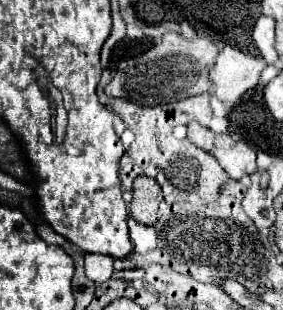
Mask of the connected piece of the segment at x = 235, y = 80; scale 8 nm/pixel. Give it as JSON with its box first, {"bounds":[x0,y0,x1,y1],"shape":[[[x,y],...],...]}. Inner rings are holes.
{"bounds":[210,45,266,103],"shape":[[[226,45],[210,69],[212,93],[224,103],[238,101],[248,89],[254,89],[258,85],[258,77],[264,67],[266,61],[262,57],[244,55]]]}

